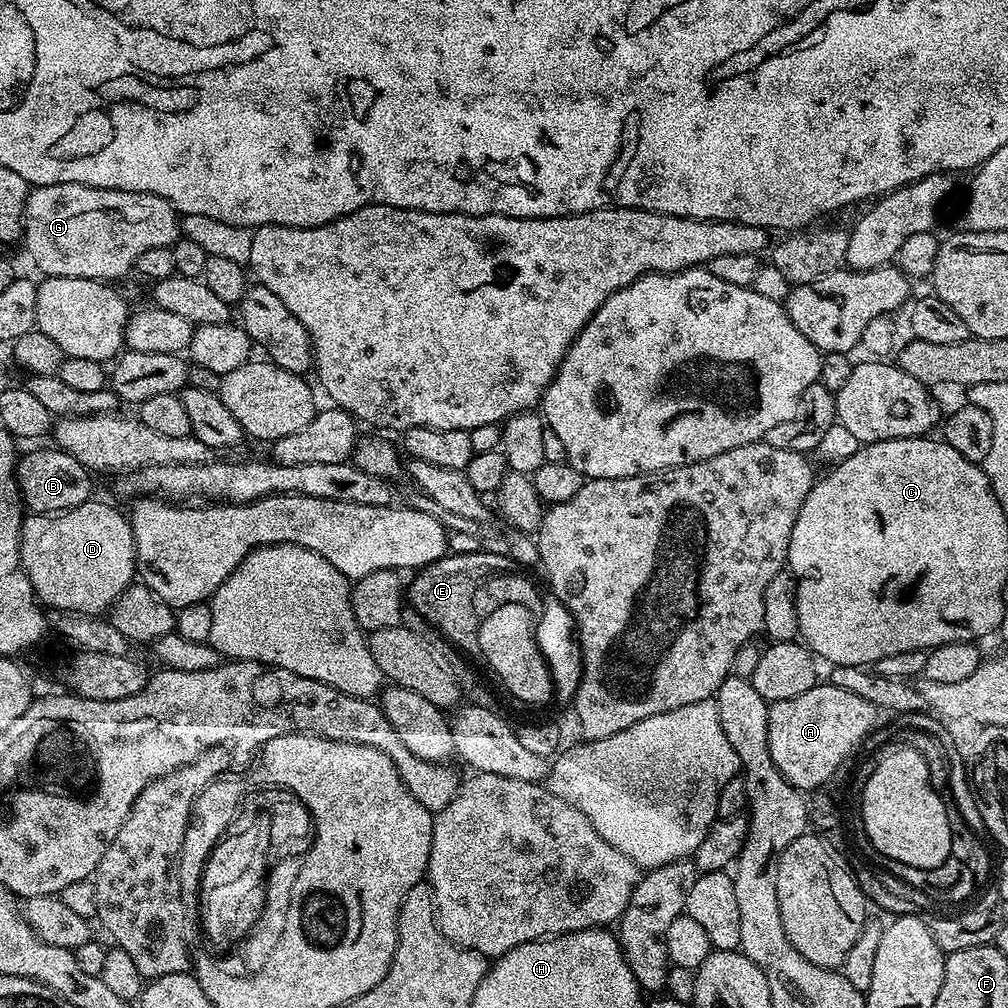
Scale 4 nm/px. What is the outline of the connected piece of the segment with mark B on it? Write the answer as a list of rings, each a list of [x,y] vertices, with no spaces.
[[[55,446],[36,448],[33,452],[26,453],[25,456],[23,453],[16,461],[16,481],[20,487],[20,498],[25,509],[32,514],[37,512],[69,512],[71,508],[80,508],[82,502],[93,499],[91,478],[93,479],[89,469],[84,468],[82,462],[78,462],[78,458],[60,451]]]

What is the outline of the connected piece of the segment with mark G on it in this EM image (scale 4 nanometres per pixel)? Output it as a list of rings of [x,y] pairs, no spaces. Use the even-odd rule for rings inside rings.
[[[51,184],[50,186],[35,186],[29,191],[26,198],[26,210],[24,211],[24,235],[22,244],[28,247],[28,252],[32,255],[32,260],[41,268],[44,276],[65,276],[66,278],[90,278],[91,280],[102,280],[105,282],[116,282],[119,276],[124,276],[129,271],[135,269],[138,258],[146,254],[146,250],[155,248],[171,248],[177,240],[181,239],[180,231],[181,217],[173,208],[169,200],[158,198],[154,194],[145,192],[123,192],[113,188],[95,188],[85,184]]]

